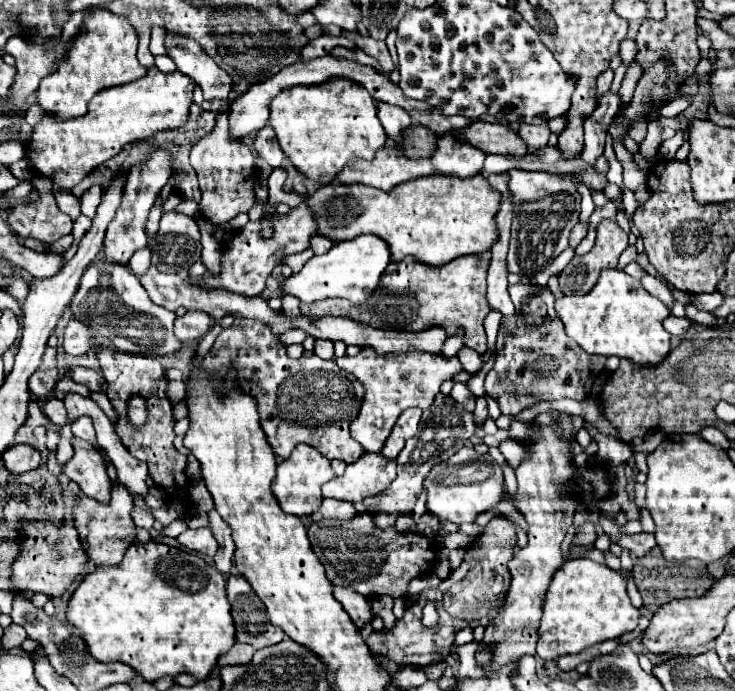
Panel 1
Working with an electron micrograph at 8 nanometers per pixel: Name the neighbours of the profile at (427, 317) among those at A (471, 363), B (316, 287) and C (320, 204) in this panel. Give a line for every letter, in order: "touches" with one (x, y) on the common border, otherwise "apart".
A: touches (473, 349)
B: touches (349, 300)
C: touches (451, 260)

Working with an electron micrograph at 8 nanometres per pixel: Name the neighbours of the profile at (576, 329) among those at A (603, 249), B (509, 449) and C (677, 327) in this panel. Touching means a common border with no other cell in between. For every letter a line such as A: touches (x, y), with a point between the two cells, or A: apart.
A: touches (593, 286)
B: apart
C: touches (665, 328)

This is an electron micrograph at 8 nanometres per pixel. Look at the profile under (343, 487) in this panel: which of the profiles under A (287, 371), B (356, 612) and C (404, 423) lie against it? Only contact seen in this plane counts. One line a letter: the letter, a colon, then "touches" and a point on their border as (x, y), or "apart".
A: touches (357, 460)
B: apart
C: touches (386, 457)

